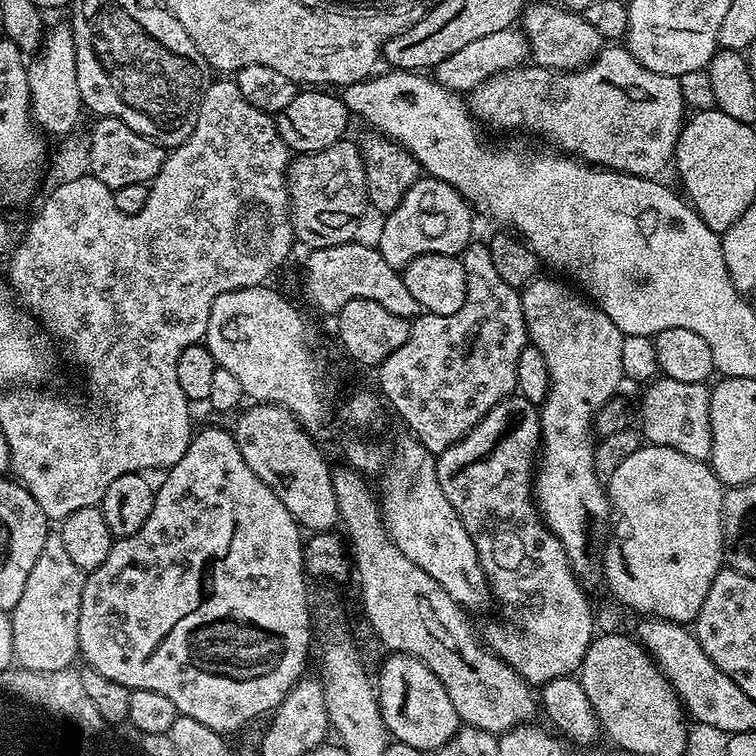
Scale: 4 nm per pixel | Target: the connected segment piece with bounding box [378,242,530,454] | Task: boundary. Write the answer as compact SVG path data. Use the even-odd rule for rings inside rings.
M473 242L462 253L466 274L466 302L458 314L436 316L424 312L411 321L408 337L390 358L378 366L383 399L392 403L392 408L408 423L411 435L433 454L439 454L454 446L470 432L478 421L495 404L516 392L518 354L529 344L528 331L522 314L520 292L502 280L494 270L493 259L487 243Z

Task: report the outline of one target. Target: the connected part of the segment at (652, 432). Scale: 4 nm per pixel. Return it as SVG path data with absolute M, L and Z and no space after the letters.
M657 378L651 381L643 392L644 397L640 400L641 425L639 424L643 439L650 444L678 450L678 454L686 454L695 460L707 461L712 454L712 435L710 434L712 393L709 385Z

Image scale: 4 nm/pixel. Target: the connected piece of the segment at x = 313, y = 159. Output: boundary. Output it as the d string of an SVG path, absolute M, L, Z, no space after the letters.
M345 138L343 140L339 140L338 142L334 142L334 146L330 146L326 150L318 150L317 152L305 152L303 154L297 155L295 157L295 159L293 159L291 161L291 163L289 163L288 175L287 175L287 177L288 177L288 210L289 210L289 212L292 213L292 235L293 235L293 237L295 237L295 239L297 241L299 241L299 243L300 243L300 240L301 240L302 243L308 244L307 247L309 249L329 248L330 246L338 246L339 244L351 244L351 243L353 243L353 241L355 241L357 239L356 231L358 231L359 228L360 228L360 219L363 218L364 211L366 211L366 210L369 211L370 205L369 205L369 202L368 202L368 191L366 190L366 172L364 170L364 159L362 159L362 157L360 157L359 147L357 147L357 145L355 143L352 145L350 140L351 139Z

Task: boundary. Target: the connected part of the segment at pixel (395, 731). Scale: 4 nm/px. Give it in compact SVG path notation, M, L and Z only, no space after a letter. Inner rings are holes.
M394 652L385 657L380 664L380 677L375 677L374 689L389 737L392 740L406 742L406 746L414 746L422 754L435 753L436 749L448 743L448 739L462 724L454 710L454 702L450 702L450 694L446 694L446 686L442 686L442 682L438 682L438 678L430 670L430 666L426 666L410 654Z

